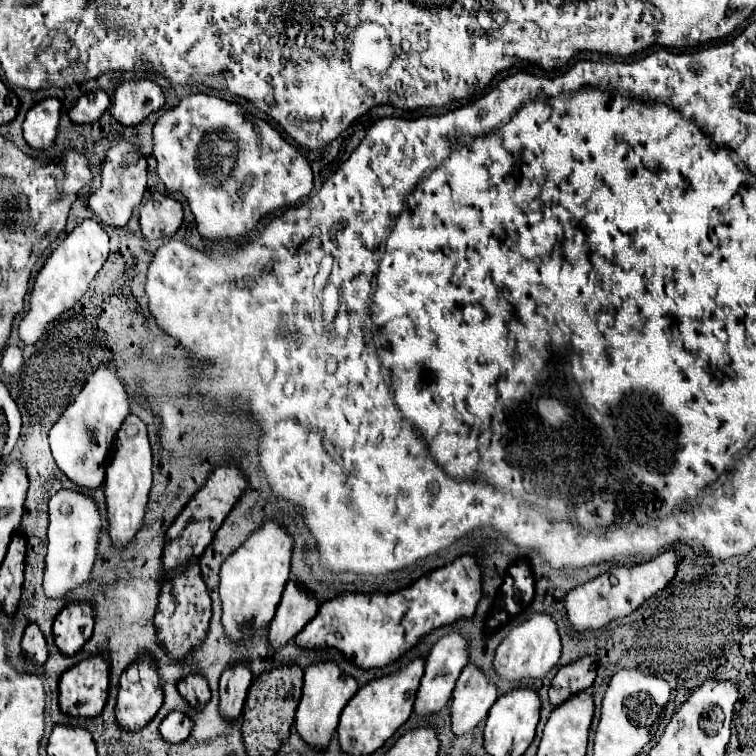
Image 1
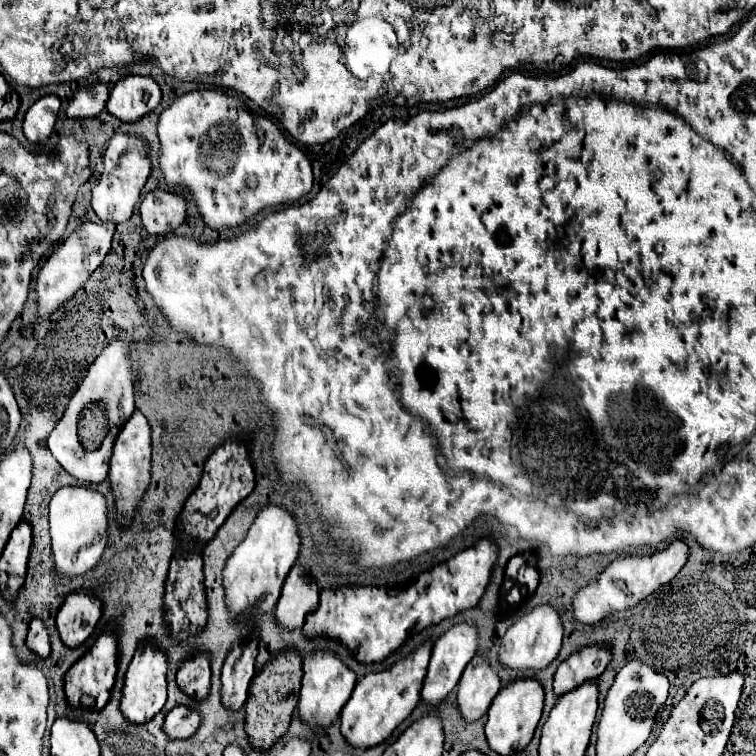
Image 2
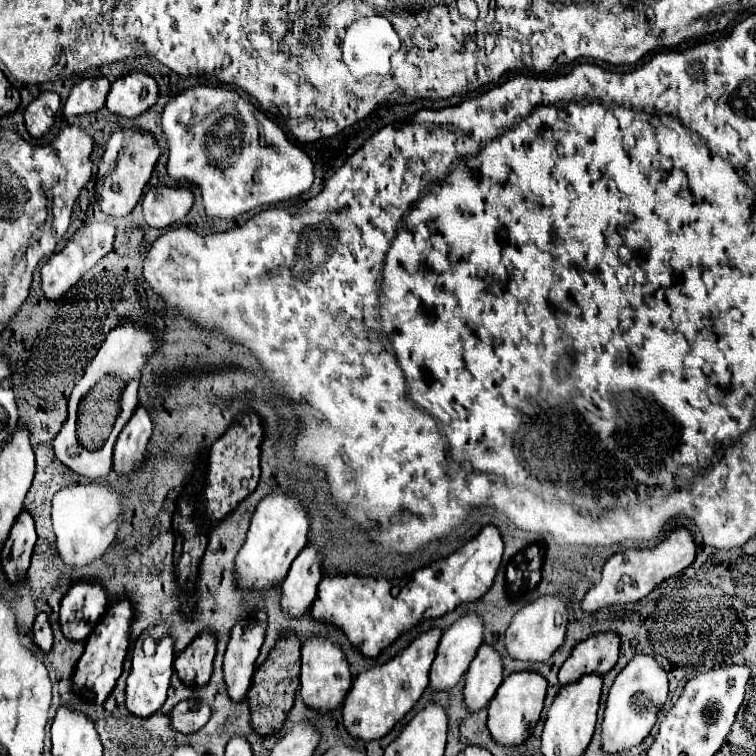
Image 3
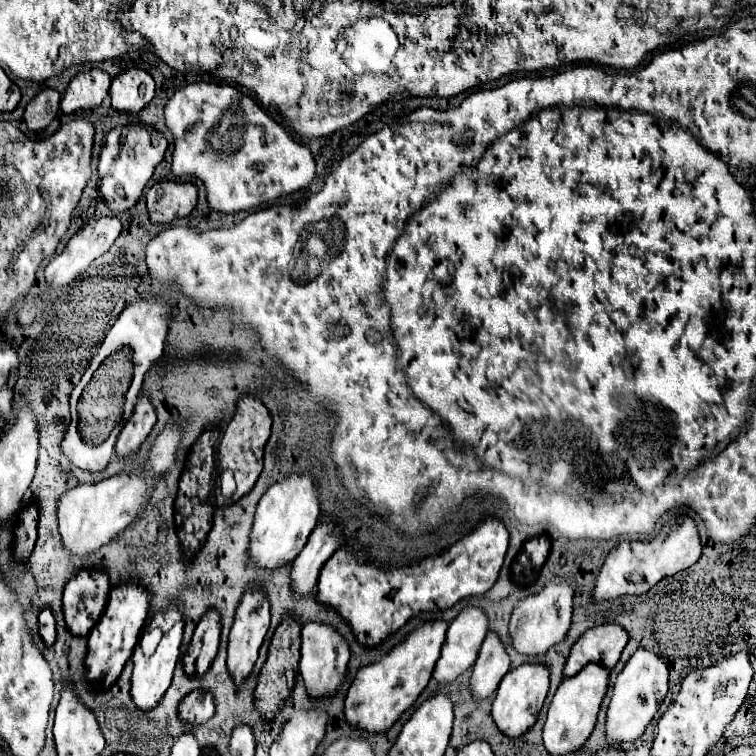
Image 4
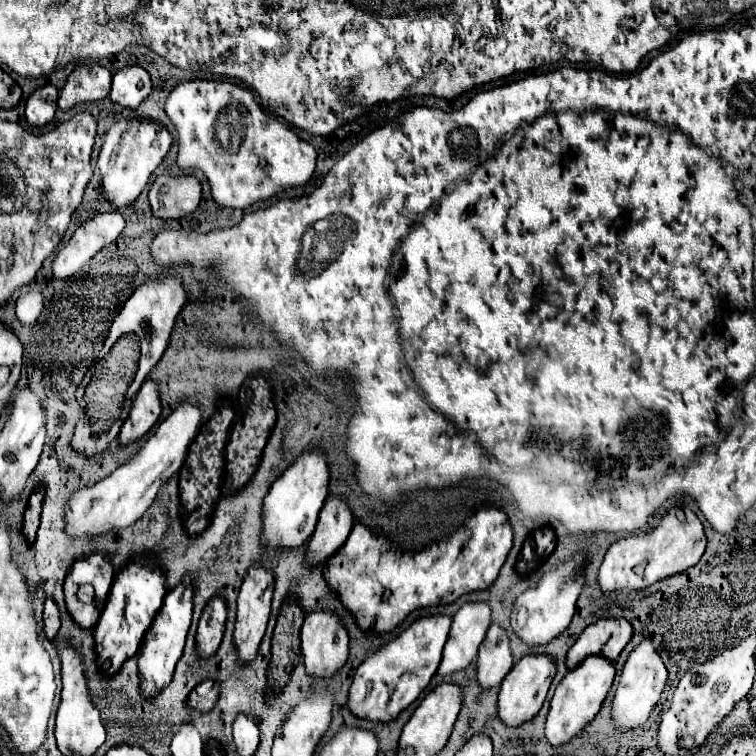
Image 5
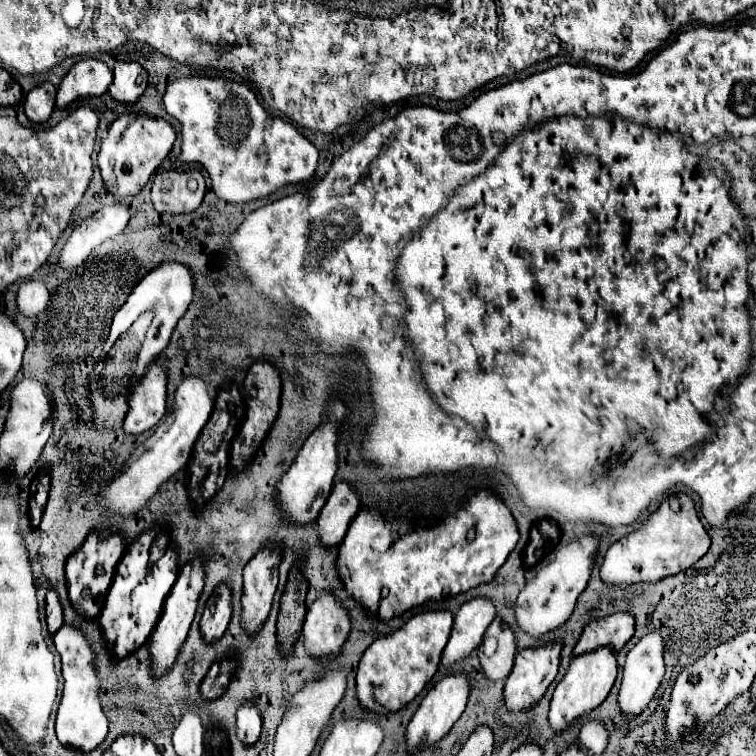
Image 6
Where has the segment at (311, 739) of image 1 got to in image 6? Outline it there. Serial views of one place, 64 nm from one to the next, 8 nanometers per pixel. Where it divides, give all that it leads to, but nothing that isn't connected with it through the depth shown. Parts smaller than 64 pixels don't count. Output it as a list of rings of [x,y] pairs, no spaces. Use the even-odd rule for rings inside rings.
[[[332,590],[320,594],[306,612],[304,646],[312,656],[336,656],[348,638],[350,616]]]

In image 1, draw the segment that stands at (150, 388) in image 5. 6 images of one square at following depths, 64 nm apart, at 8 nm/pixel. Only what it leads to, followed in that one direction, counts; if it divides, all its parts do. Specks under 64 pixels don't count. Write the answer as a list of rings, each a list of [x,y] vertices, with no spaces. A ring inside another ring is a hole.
[[[130,414],[118,430],[112,446],[112,454],[106,464],[106,504],[108,504],[108,530],[116,546],[124,546],[134,540],[134,534],[142,526],[148,492],[152,484],[152,450],[146,432],[146,424]]]

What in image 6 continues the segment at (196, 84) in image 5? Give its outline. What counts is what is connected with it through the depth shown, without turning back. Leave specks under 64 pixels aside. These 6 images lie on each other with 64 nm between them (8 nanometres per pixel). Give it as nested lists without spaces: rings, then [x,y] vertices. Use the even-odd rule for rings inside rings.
[[[184,76],[166,86],[164,106],[182,124],[182,162],[202,164],[212,178],[212,190],[226,202],[268,196],[284,184],[308,180],[316,170],[316,146],[288,120],[270,116],[244,82]]]

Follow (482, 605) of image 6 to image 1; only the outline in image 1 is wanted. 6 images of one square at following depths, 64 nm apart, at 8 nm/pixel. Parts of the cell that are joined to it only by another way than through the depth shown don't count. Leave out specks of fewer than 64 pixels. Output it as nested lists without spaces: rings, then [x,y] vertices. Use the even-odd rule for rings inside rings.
[[[452,632],[452,634],[446,634],[444,638],[440,638],[434,648],[430,650],[428,658],[426,658],[426,668],[424,668],[424,676],[420,680],[420,688],[416,692],[416,702],[414,702],[414,710],[418,714],[428,714],[428,712],[438,712],[450,698],[452,690],[454,690],[454,684],[464,668],[464,664],[470,662],[468,658],[468,650],[470,650],[470,644],[468,640],[460,634],[460,632]]]

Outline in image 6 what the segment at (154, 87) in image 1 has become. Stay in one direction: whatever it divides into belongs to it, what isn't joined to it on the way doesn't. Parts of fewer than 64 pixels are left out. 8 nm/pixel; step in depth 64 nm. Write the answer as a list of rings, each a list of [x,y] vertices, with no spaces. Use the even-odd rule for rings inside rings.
[[[118,62],[114,66],[114,80],[108,88],[114,100],[134,102],[148,86],[146,70],[136,62]]]

